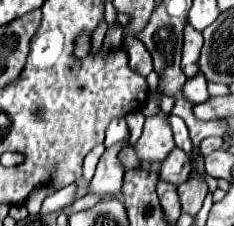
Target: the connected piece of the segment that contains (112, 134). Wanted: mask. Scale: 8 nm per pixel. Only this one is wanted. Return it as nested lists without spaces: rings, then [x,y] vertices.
[[[117,118],[109,124],[109,128],[105,130],[105,146],[111,146],[111,144],[117,144],[119,140],[127,138],[129,136],[129,128],[127,128],[127,122],[125,118]]]

